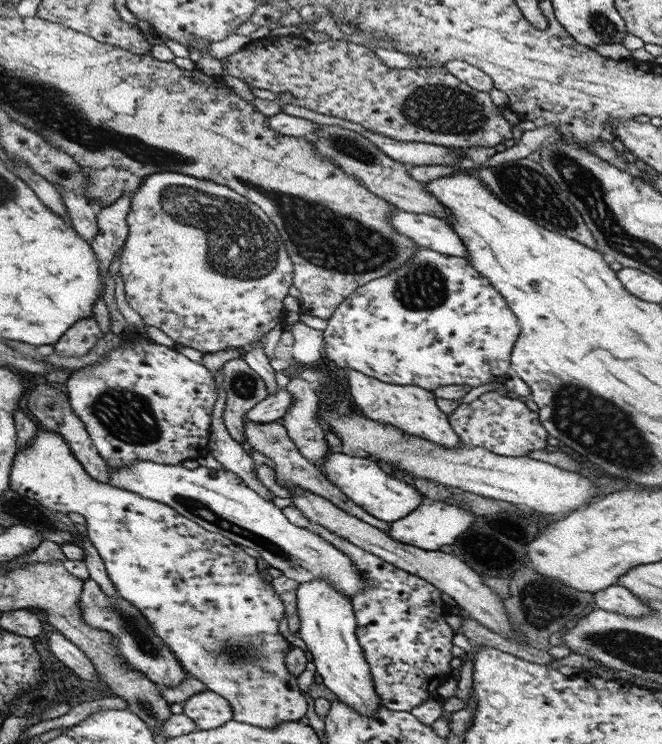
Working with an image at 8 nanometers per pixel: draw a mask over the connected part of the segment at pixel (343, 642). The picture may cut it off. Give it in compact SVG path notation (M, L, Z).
M326 580L304 582L296 590L298 595L298 617L301 624L298 637L306 643L310 652L310 660L314 662L318 674L338 700L348 704L354 712L362 716L374 716L381 706L378 693L374 689L374 681L370 675L370 667L364 659L362 647L356 636L356 618L352 601L338 594L334 586Z

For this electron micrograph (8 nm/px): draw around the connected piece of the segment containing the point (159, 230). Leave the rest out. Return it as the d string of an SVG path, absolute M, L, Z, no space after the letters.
M154 172L154 174L146 176L142 180L140 188L134 192L126 220L129 233L119 256L120 272L125 284L126 302L130 308L143 317L142 322L146 326L156 326L158 330L165 332L166 336L171 338L176 345L182 344L206 355L250 345L264 337L276 324L286 322L286 311L282 300L288 296L288 290L293 285L294 267L286 252L282 234L274 226L274 222L257 204L250 202L245 196L238 194L226 185L216 184L208 179L197 179L178 172Z

